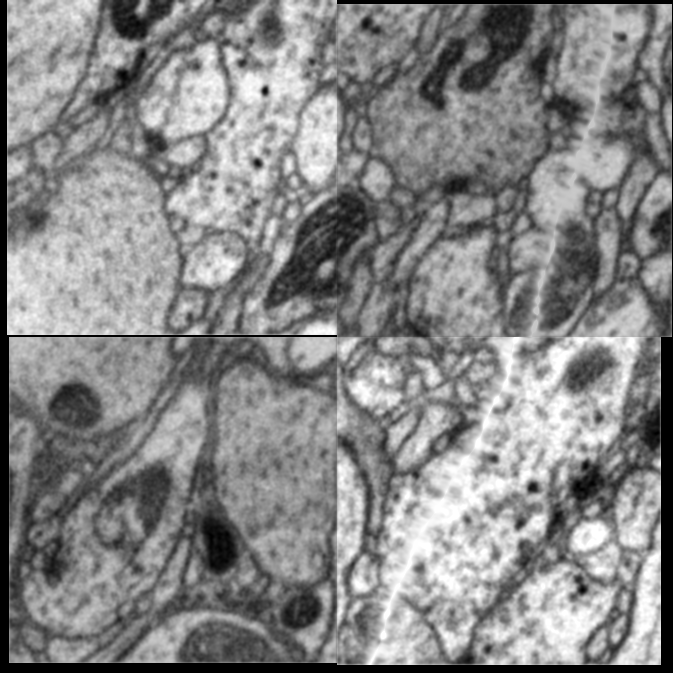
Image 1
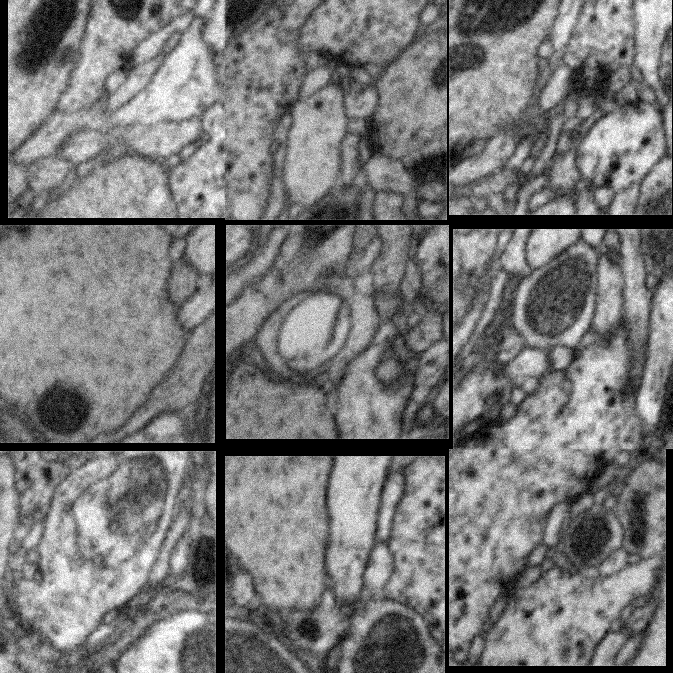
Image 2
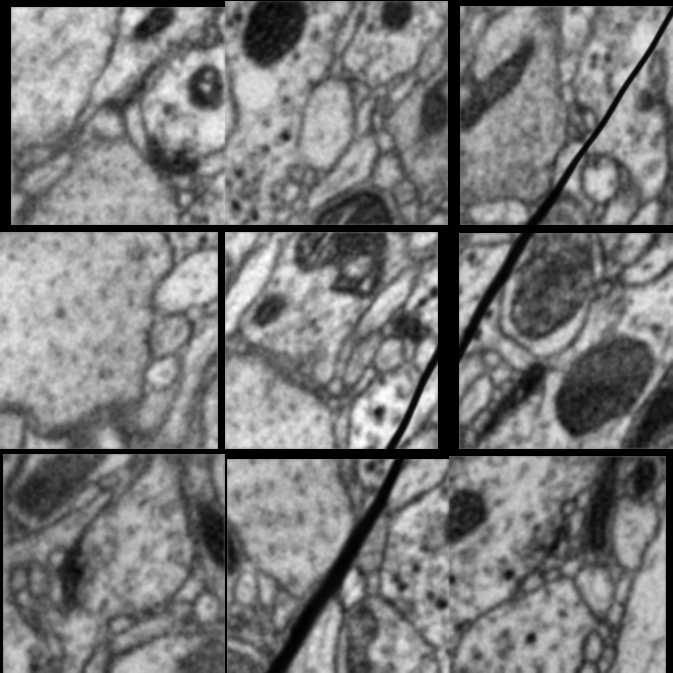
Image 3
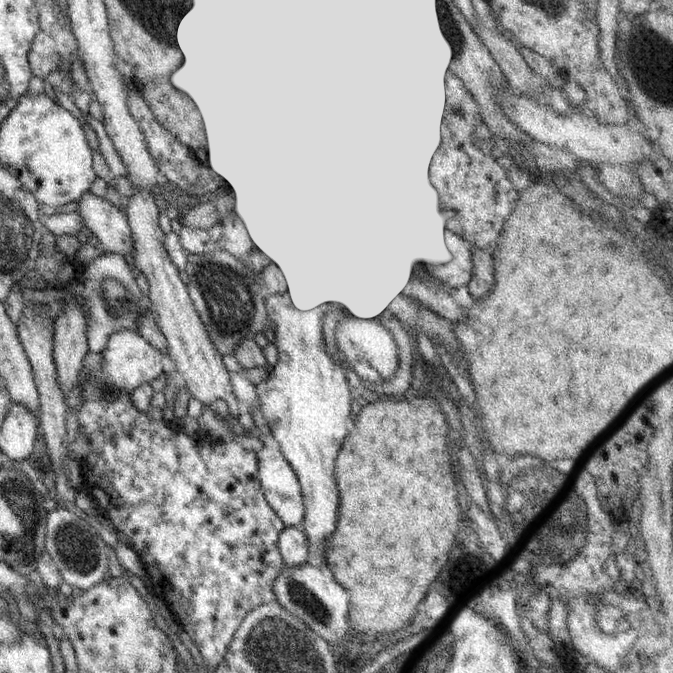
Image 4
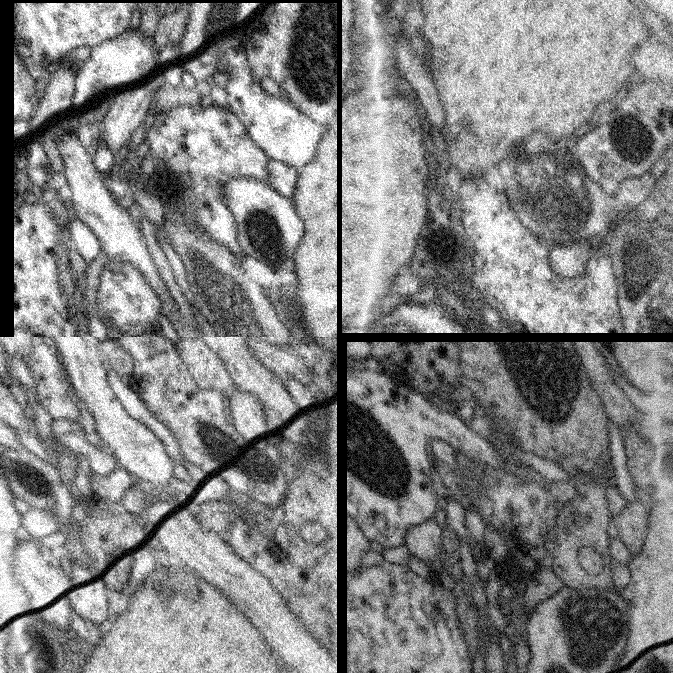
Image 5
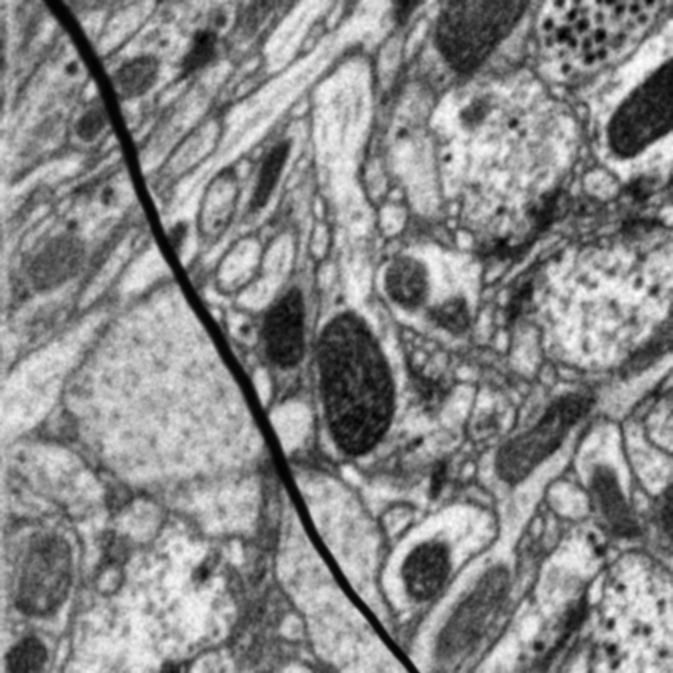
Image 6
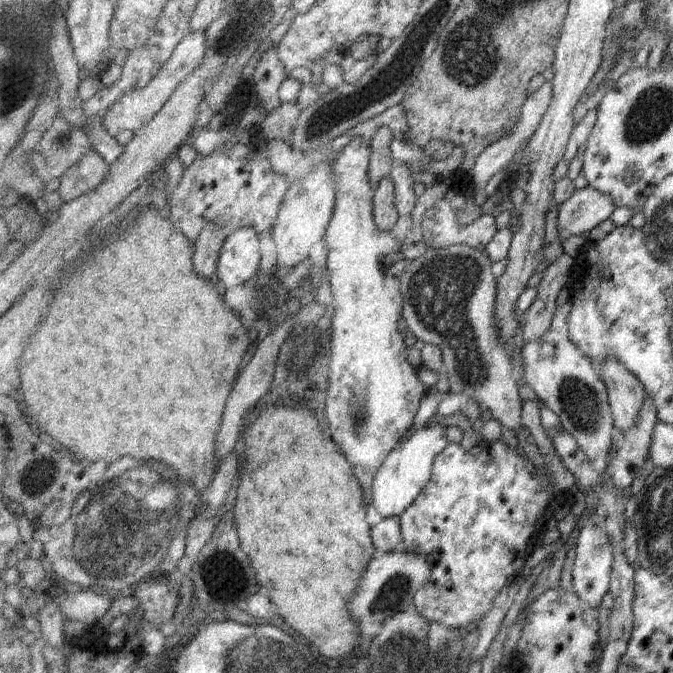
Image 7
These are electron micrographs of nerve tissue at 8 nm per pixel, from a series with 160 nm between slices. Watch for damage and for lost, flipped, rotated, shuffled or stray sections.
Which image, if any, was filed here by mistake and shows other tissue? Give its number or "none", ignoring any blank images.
none

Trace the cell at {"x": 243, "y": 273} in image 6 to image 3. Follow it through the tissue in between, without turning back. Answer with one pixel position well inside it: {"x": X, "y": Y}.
{"x": 199, "y": 280}

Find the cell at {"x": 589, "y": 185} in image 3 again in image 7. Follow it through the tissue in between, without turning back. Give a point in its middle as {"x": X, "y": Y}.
{"x": 642, "y": 137}

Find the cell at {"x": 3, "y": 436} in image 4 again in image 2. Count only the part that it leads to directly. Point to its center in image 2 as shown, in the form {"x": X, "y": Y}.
{"x": 668, "y": 299}

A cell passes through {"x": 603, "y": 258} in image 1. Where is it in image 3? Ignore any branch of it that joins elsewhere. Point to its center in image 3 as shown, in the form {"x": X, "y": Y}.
{"x": 621, "y": 210}

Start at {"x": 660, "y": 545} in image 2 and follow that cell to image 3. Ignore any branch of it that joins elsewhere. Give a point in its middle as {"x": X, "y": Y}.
{"x": 637, "y": 525}

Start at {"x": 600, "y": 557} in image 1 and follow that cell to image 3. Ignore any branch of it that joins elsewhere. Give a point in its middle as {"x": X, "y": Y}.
{"x": 596, "y": 583}

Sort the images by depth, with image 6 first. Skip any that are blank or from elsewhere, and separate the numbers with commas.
6, 5, 7, 4, 2, 1, 3

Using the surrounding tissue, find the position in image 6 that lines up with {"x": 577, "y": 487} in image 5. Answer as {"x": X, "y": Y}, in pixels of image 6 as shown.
{"x": 438, "y": 148}

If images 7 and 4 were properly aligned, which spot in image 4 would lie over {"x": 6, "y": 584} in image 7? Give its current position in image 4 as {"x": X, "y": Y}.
{"x": 655, "y": 576}

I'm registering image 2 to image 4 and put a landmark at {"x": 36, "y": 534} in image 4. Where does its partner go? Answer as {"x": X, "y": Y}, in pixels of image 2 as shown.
{"x": 631, "y": 524}

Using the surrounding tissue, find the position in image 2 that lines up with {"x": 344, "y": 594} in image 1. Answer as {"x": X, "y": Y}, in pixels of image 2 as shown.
{"x": 354, "y": 603}

